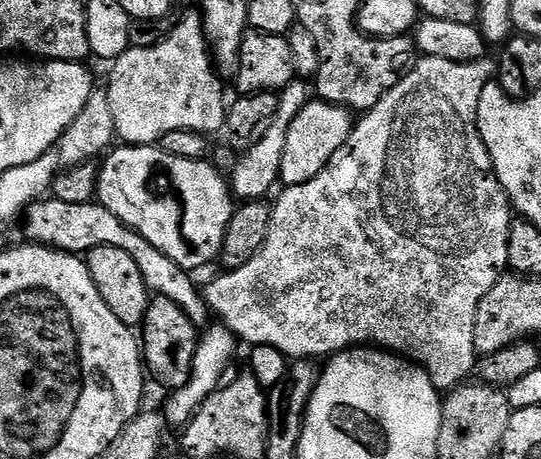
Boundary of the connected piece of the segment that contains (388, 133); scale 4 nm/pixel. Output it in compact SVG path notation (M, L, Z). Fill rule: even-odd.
M419 57L418 63L370 110L365 111L355 121L354 130L348 140L328 160L328 164L308 184L285 187L273 203L270 212L268 240L244 264L235 270L219 273L219 278L211 280L204 286L206 304L221 323L234 333L235 339L250 342L251 347L271 346L280 348L291 360L319 360L333 356L363 344L373 344L387 352L393 352L425 370L426 375L439 392L449 392L461 386L475 373L476 363L480 357L476 348L476 308L488 296L488 292L498 283L508 270L508 236L512 221L510 199L494 175L494 165L484 148L484 140L478 127L478 105L480 92L492 81L496 74L493 61L453 62L439 58Z

